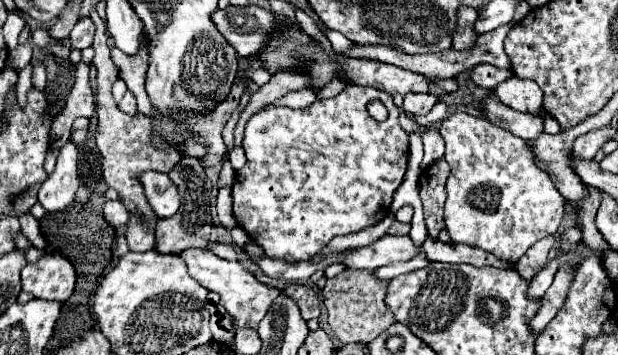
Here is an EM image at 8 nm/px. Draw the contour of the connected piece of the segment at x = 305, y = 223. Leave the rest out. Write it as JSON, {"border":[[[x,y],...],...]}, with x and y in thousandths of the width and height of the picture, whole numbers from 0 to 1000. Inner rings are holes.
{"border":[[[558,245],[545,273],[513,279],[497,307],[435,301],[435,307],[419,313],[406,335],[409,341],[400,346],[400,358],[396,358],[396,392],[393,392],[393,420],[400,431],[400,465],[396,465],[396,476],[387,476],[383,482],[380,515],[377,515],[377,600],[380,600],[380,617],[383,617],[387,639],[393,639],[400,651],[400,662],[416,690],[426,696],[426,707],[429,707],[432,724],[455,730],[455,735],[464,735],[464,741],[497,735],[506,718],[519,713],[539,668],[561,662],[561,656],[578,656],[578,651],[584,651],[584,645],[591,645],[597,634],[607,634],[607,628],[613,628],[617,617],[626,611],[629,583],[633,583],[636,544],[652,515],[655,476],[659,476],[659,425],[662,425],[662,380],[646,352],[646,307],[636,296],[636,273],[633,268],[626,268],[626,262],[613,256],[613,251],[604,251],[604,245]],[[607,279],[613,279],[626,301],[626,313],[629,313],[629,330],[620,346],[610,346],[597,324],[597,313],[594,313],[594,296],[600,285],[607,285]]]}

